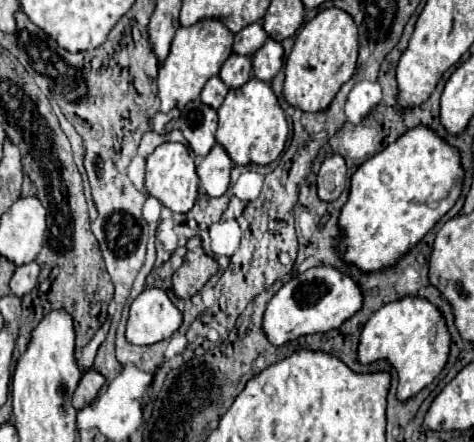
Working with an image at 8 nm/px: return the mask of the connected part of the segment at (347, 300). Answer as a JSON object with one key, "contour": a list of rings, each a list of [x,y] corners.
{"contour":[[[311,267],[305,273],[299,273],[291,277],[269,301],[263,317],[263,329],[271,345],[281,347],[287,341],[293,341],[303,335],[313,333],[327,333],[331,329],[337,329],[343,321],[353,317],[361,309],[363,297],[357,287],[357,283],[341,275],[333,267]]]}

